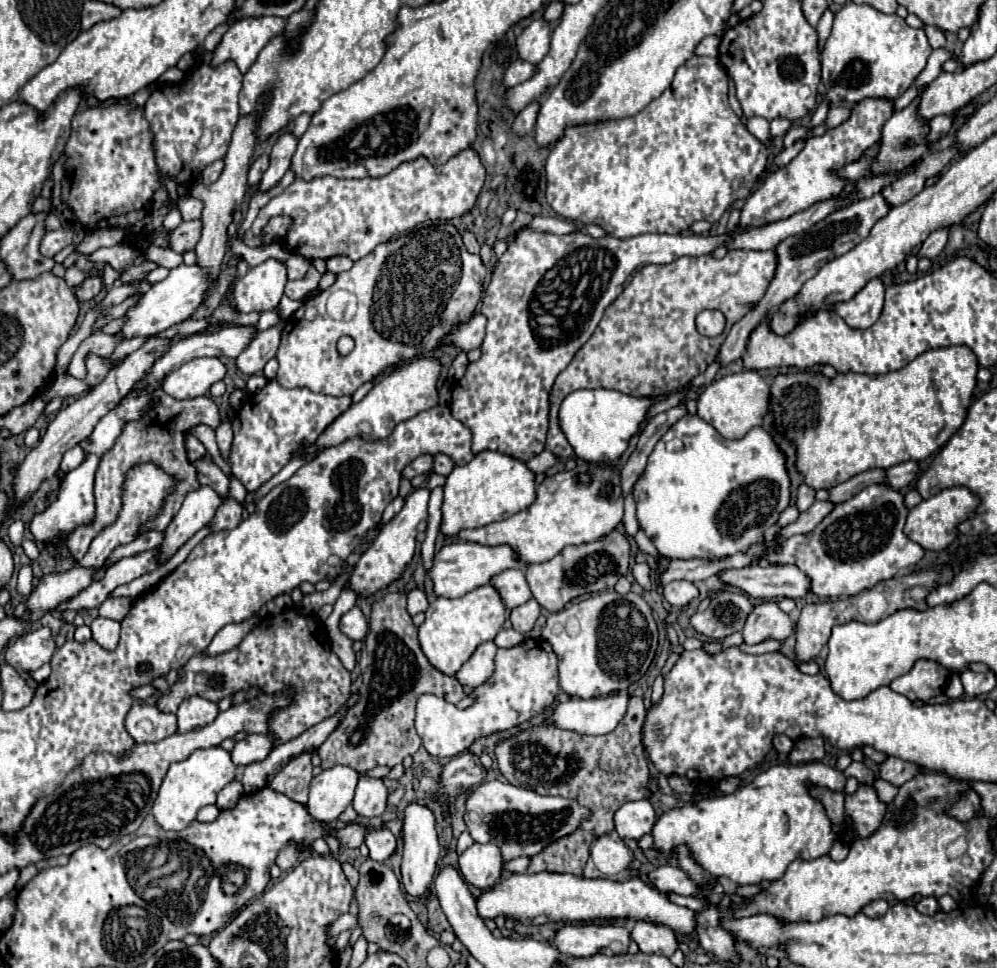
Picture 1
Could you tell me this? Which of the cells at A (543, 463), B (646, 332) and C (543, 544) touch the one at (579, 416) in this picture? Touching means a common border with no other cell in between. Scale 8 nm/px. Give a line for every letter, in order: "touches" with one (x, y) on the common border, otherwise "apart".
A: apart
B: touches (591, 388)
C: touches (595, 462)

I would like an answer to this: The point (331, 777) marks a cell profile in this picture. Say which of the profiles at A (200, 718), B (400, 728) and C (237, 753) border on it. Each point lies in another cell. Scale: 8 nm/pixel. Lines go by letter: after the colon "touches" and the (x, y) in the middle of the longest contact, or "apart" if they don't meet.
A: apart
B: touches (343, 765)
C: apart

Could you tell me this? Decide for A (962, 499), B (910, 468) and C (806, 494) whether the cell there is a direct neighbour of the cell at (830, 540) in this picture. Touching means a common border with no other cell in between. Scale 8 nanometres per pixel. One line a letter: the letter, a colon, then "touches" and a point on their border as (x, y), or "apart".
A: touches (907, 535)
B: touches (891, 487)
C: apart

